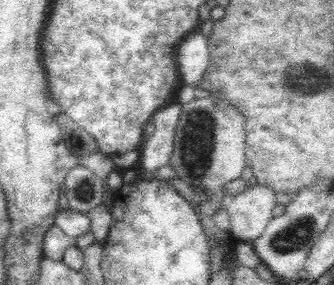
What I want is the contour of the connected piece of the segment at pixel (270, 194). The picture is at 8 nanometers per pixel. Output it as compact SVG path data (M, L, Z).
M260 183L230 197L225 209L229 215L231 239L252 242L258 238L273 218L271 210L276 205L274 189Z

